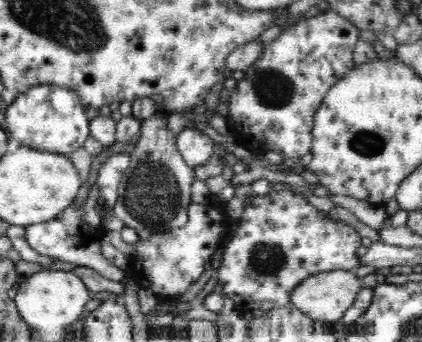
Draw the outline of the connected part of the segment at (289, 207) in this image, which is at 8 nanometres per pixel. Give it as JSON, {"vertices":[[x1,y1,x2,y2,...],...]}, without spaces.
{"vertices":[[288,189,284,191,274,190,274,192,270,192,270,194,266,194,264,197,254,196,251,203,243,210,241,219,237,221,237,225,234,227,233,233,227,238,227,241,227,247,225,248,224,255,222,255,222,264,217,270,215,281,222,285,224,295,230,297,236,306,240,304,251,304,252,306,261,306,264,311,288,306,288,304,291,303,289,295,293,291,293,288,301,284,302,280,306,278,334,270,356,270,358,264,360,264,360,257,356,255,356,251,362,246,362,238,352,227,346,225,344,222,336,223,336,221,332,221,332,219,329,219,329,217,325,215,325,212,321,212,312,206,300,193,292,193,292,191]]}

